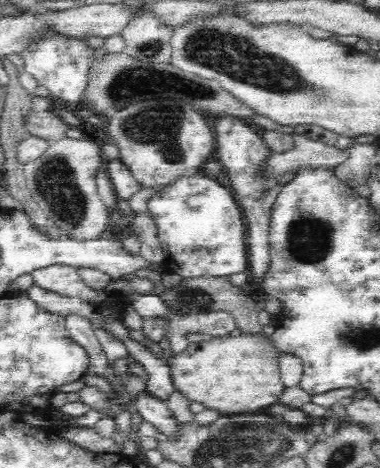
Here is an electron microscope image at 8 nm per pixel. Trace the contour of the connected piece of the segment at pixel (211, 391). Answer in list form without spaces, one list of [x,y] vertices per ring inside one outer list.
[[[244,334],[213,337],[208,341],[189,343],[188,348],[172,358],[168,365],[174,390],[178,394],[181,394],[190,404],[198,402],[204,406],[203,410],[214,410],[222,417],[259,413],[279,402],[279,396],[285,389],[279,369],[279,358],[280,354],[275,352],[272,340]]]

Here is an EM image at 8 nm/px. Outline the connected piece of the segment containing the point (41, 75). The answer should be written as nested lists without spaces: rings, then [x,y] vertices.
[[[49,37],[32,45],[30,50],[22,54],[22,57],[26,61],[26,72],[38,81],[38,85],[46,87],[50,91],[50,98],[62,99],[67,107],[75,109],[80,106],[80,98],[86,88],[91,52],[91,48],[84,45],[82,40],[74,41],[61,37]]]

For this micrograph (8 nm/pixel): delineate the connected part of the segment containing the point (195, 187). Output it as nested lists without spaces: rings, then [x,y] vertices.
[[[196,174],[196,176],[186,176],[185,178],[178,178],[178,180],[172,182],[166,186],[160,193],[155,193],[147,200],[148,211],[150,211],[153,223],[160,232],[161,241],[163,243],[166,261],[171,261],[170,266],[174,266],[175,274],[182,277],[197,277],[200,275],[208,275],[215,277],[231,277],[234,274],[238,274],[245,270],[245,240],[244,240],[244,227],[242,226],[242,212],[235,200],[232,200],[232,192],[228,192],[222,184],[218,184],[218,180],[214,178],[208,178],[206,174]]]

